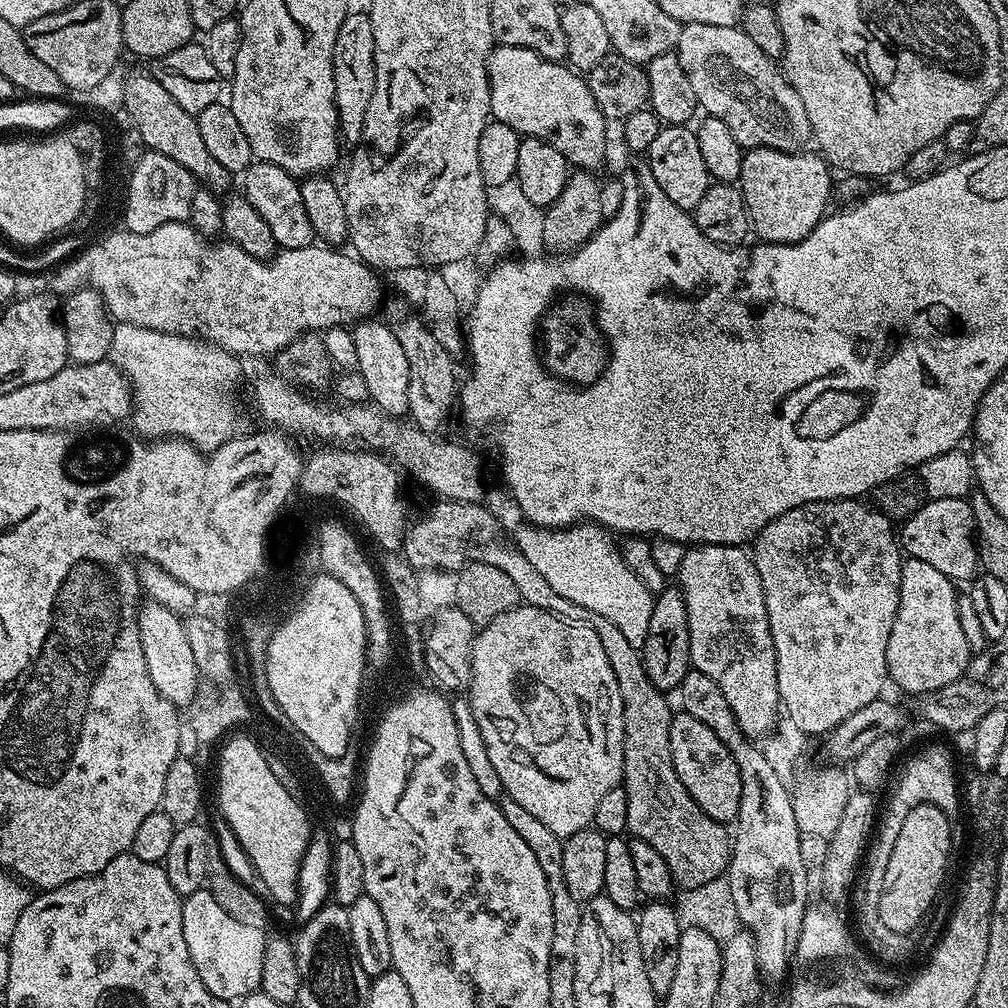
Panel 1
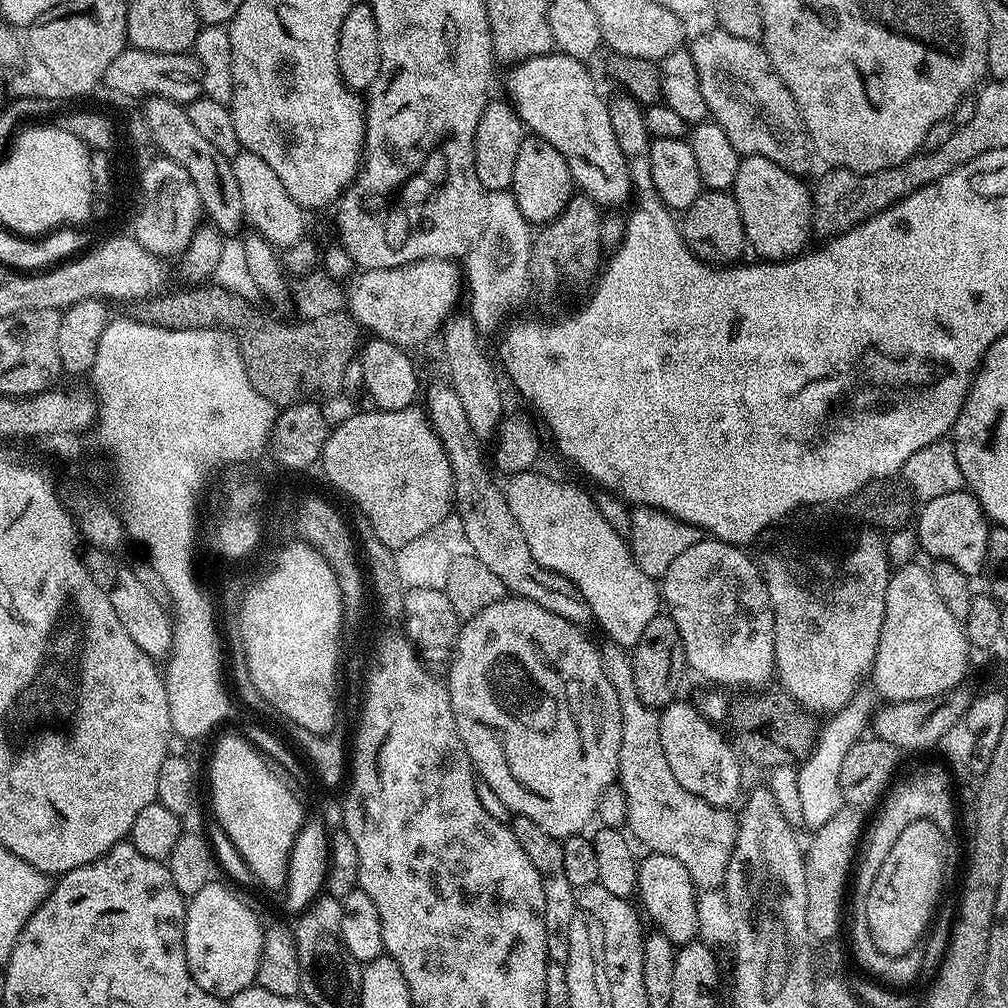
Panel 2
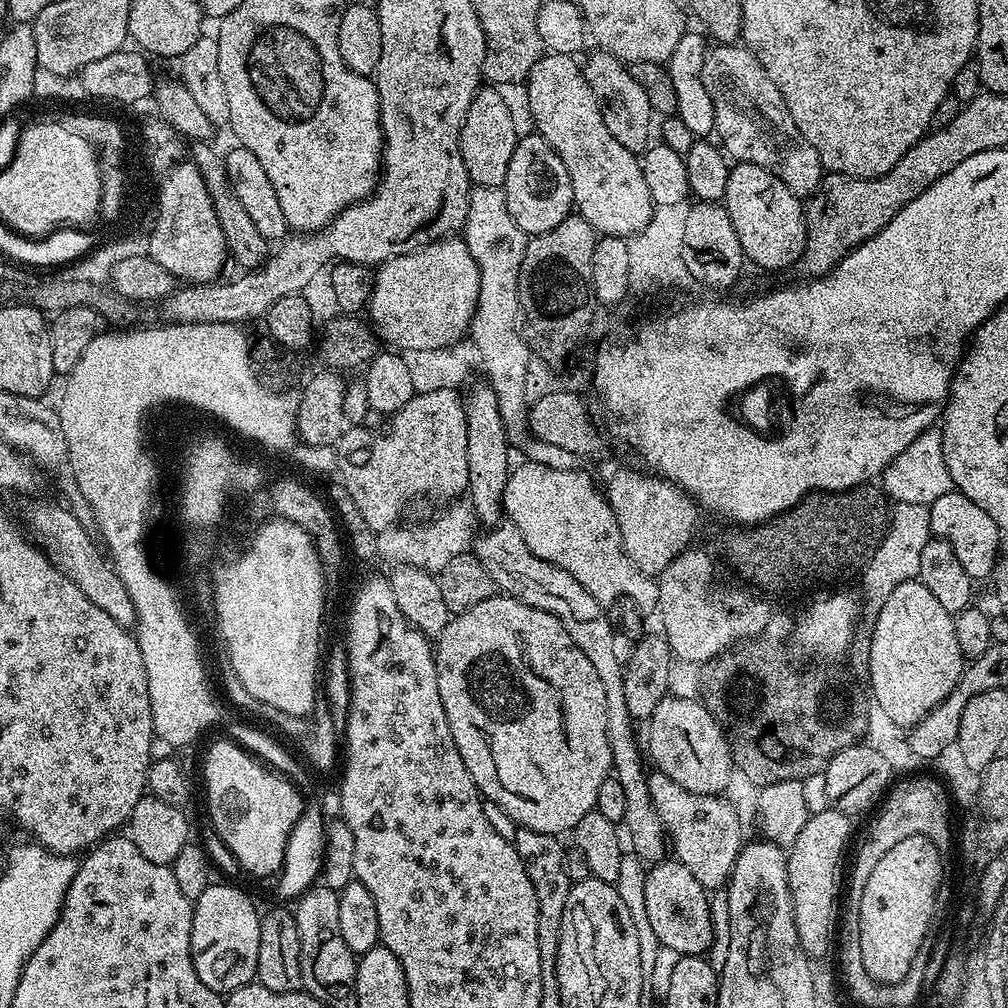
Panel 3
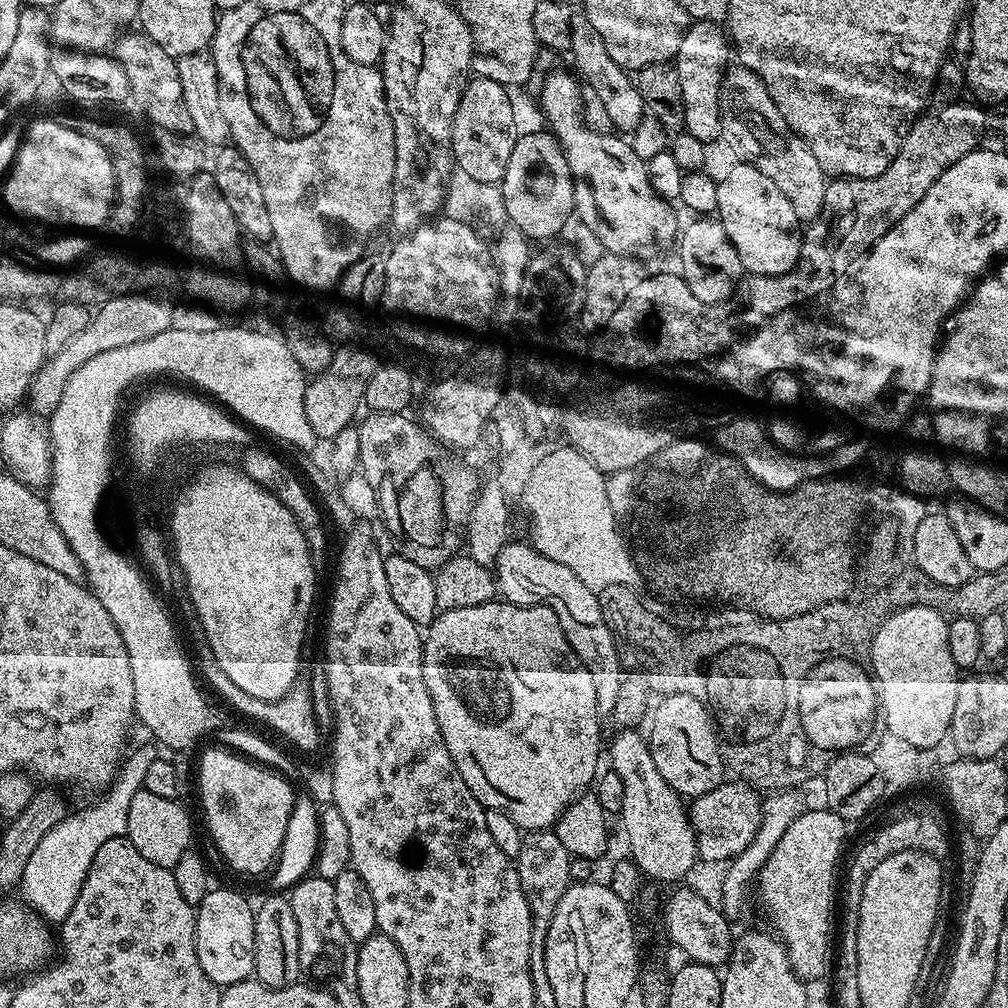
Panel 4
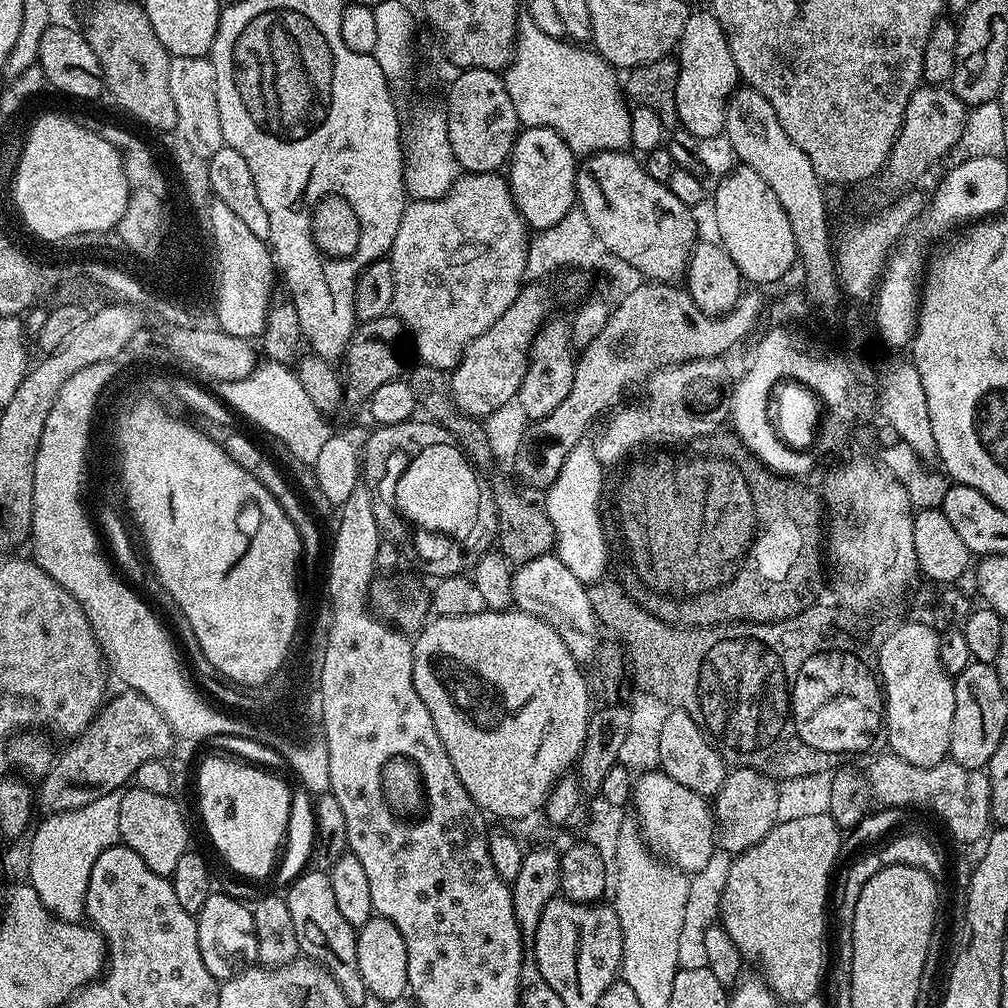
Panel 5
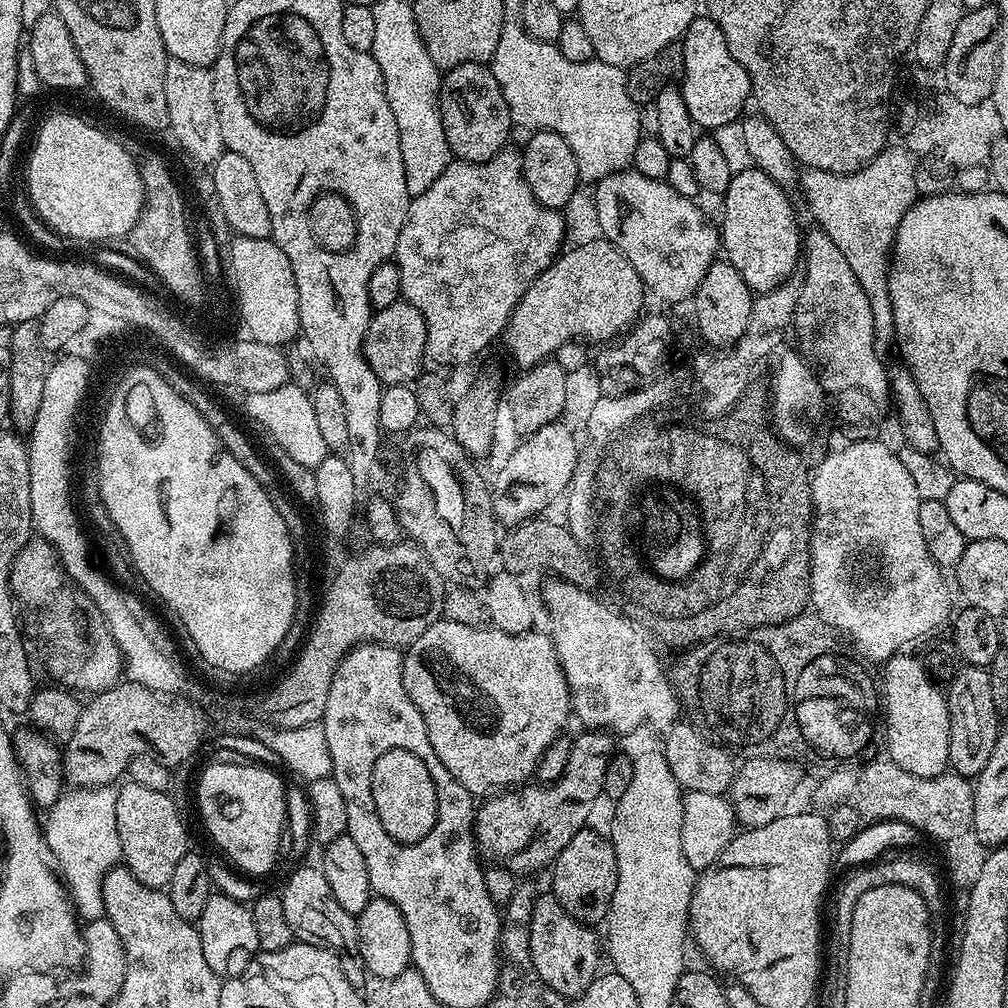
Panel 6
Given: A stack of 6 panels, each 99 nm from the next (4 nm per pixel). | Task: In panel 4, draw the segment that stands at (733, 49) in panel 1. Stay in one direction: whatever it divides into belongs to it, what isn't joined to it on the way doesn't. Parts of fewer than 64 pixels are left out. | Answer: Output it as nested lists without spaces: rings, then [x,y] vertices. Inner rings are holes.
[[[732,66],[725,71],[720,83],[720,117],[720,140],[728,143],[735,159],[754,166],[754,170],[762,170],[762,174],[771,178],[778,190],[790,198],[790,206],[794,206],[794,214],[798,214],[800,221],[811,222],[818,210],[822,210],[822,198],[828,185],[826,174],[822,166],[818,166],[818,158],[814,158],[808,143],[786,126],[786,118],[778,114],[770,90],[766,90],[762,78],[758,78],[754,70]]]

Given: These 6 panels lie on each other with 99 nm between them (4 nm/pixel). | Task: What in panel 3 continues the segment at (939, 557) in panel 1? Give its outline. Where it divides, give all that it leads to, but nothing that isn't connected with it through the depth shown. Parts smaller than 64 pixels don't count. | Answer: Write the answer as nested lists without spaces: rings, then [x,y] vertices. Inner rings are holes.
[[[955,490],[950,494],[942,494],[942,498],[938,498],[938,502],[929,504],[928,508],[931,535],[937,540],[945,540],[950,542],[950,546],[954,546],[954,554],[958,554],[958,562],[962,562],[962,570],[970,574],[972,581],[987,581],[1001,555],[1002,533],[994,518],[990,518],[990,514],[982,510],[982,506],[974,506],[970,498]]]

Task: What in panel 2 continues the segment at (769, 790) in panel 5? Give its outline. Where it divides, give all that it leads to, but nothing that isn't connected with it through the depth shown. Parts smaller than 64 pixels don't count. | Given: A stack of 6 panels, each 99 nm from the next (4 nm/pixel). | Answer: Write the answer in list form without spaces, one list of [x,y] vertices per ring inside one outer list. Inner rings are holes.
[[[613,642],[605,645],[600,648],[602,666],[618,694],[618,706],[622,710],[618,783],[626,794],[627,831],[637,845],[645,844],[648,852],[678,858],[678,862],[686,866],[686,874],[690,874],[697,889],[719,889],[726,878],[726,866],[736,845],[737,817],[733,813],[731,816],[728,808],[716,808],[690,794],[686,786],[678,786],[678,778],[674,778],[662,751],[660,712],[638,698],[631,655]]]

